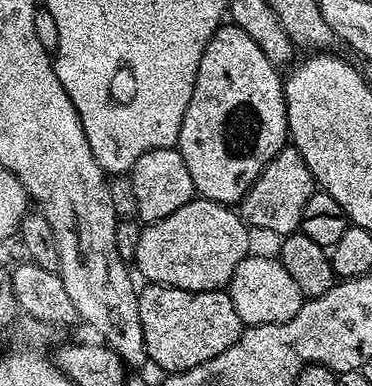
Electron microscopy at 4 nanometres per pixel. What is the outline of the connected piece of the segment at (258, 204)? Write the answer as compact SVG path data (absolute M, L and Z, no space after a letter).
M285 146L268 162L257 182L253 182L251 189L243 195L241 215L252 229L260 228L263 232L272 232L276 238L290 236L299 231L305 202L309 202L316 190L315 179L309 166L305 166L305 158L301 158L294 146Z

